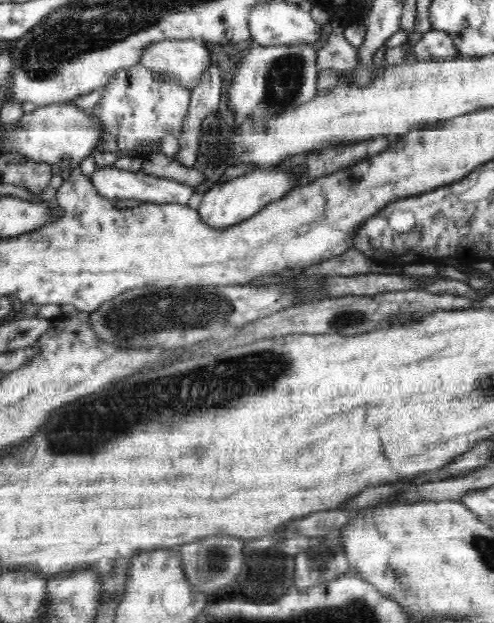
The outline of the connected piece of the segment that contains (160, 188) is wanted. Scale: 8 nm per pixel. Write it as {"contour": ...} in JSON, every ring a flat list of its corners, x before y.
{"contour":[[113,166,97,167,92,175,89,176,89,179,99,194,112,201,118,199,138,199,143,202,179,203,179,205,187,206,187,201,195,193,194,186,175,181,174,179,158,178,141,171,131,172,117,169]]}

